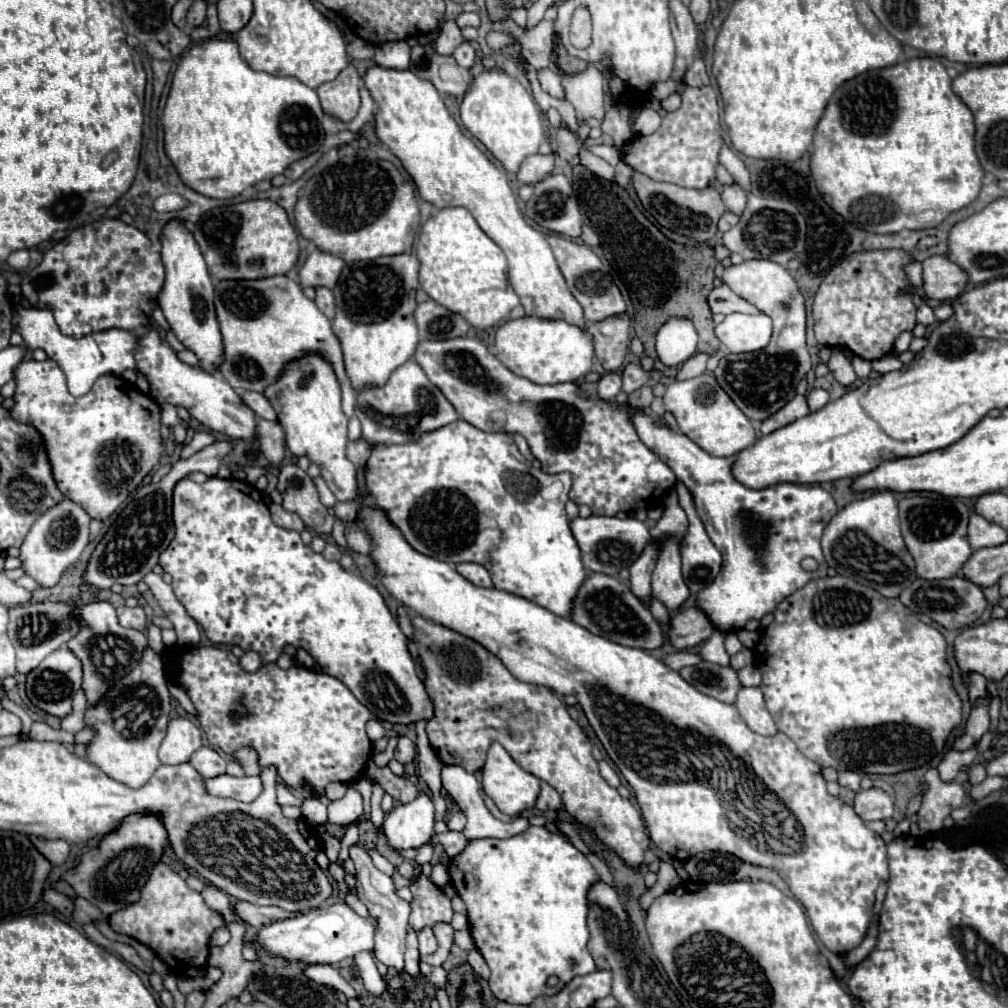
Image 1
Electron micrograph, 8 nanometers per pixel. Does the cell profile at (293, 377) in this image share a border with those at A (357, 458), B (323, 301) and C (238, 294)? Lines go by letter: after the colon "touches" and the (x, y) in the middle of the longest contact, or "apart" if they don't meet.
A: touches (347, 457)
B: apart
C: touches (333, 370)

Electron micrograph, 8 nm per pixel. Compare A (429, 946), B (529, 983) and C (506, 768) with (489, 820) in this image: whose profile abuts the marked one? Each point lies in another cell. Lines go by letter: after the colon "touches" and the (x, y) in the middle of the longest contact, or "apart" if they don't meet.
A: apart
B: touches (499, 837)
C: touches (481, 784)

